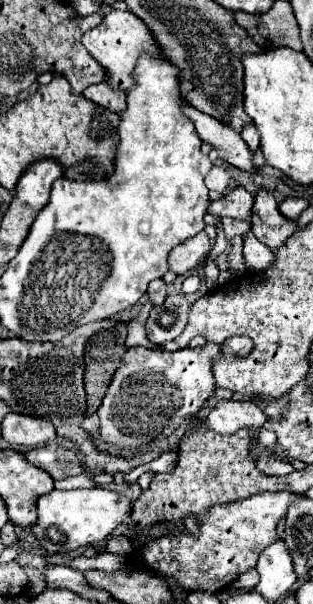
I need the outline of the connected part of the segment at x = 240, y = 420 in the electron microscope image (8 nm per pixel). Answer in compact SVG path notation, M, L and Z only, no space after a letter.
M224 400L210 412L206 426L218 434L234 434L242 428L260 428L264 422L268 422L268 416L260 406Z

